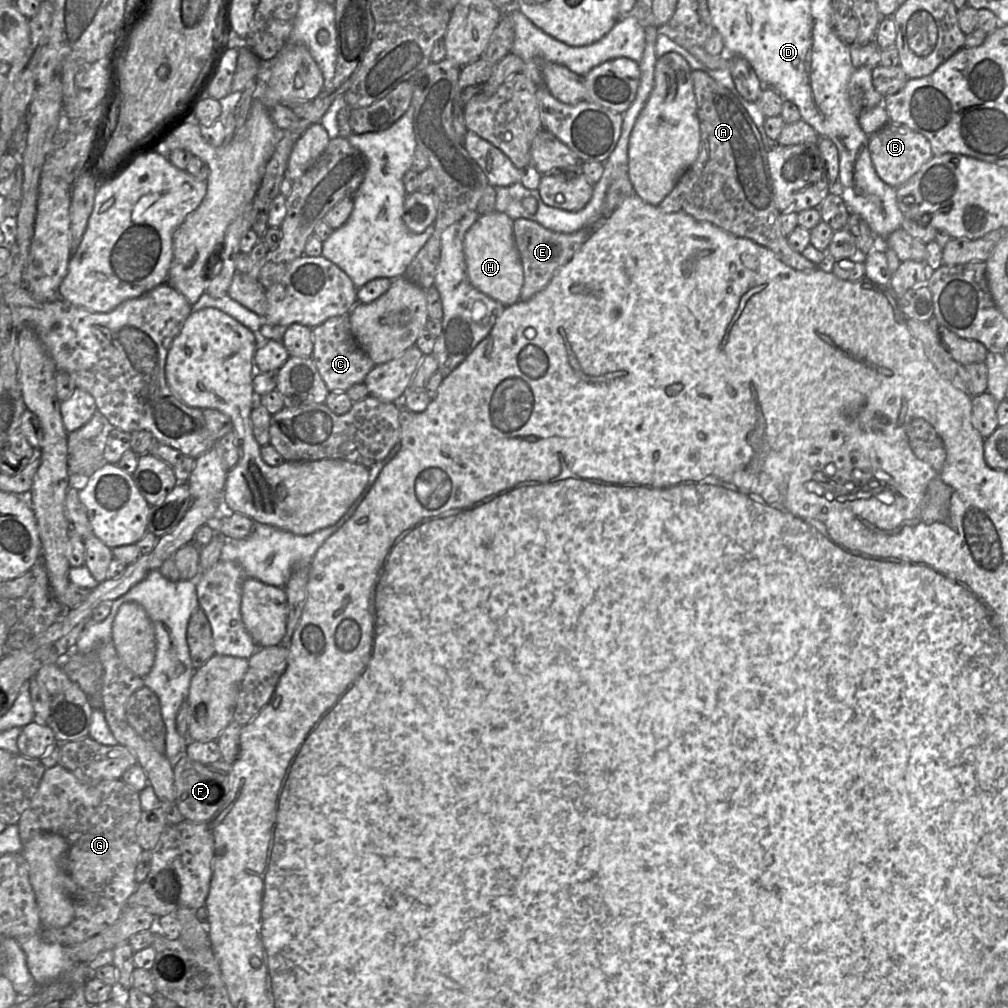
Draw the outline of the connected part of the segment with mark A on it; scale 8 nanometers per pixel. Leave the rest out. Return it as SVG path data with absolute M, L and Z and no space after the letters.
M692 70L691 77L700 125L699 155L658 208L665 213L689 214L734 236L750 239L770 249L783 263L796 270L817 268L789 246L781 230L781 212L774 200L767 152L750 115L729 89L706 72Z

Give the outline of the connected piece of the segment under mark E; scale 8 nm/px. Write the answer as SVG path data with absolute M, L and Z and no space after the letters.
M520 218L514 220L514 240L524 270L520 300L528 300L546 287L558 269L569 262L573 255L581 248L593 230L595 228L584 227L573 233L558 233L546 229L537 222L529 219Z

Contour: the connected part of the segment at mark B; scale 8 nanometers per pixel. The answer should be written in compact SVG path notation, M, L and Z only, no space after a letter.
M891 122L869 136L869 151L877 175L893 188L898 188L907 182L934 156L926 137L905 125Z

